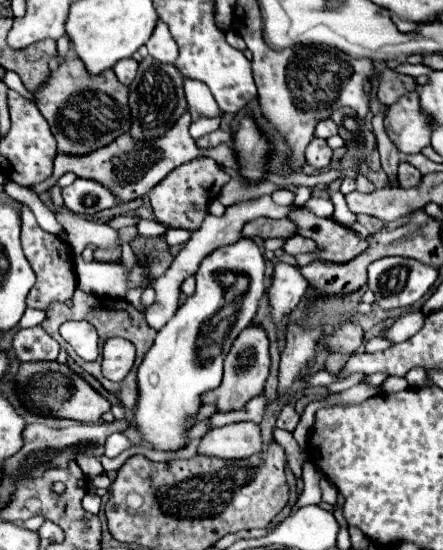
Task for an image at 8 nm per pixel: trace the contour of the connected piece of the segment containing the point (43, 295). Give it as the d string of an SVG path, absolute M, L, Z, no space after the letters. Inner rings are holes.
M18 204L18 208L20 208L20 216L22 216L22 250L24 250L28 262L34 268L34 274L36 274L36 284L28 292L26 306L38 308L38 310L48 310L48 304L68 302L76 290L76 274L72 270L74 268L74 262L72 262L74 252L60 236L44 232L38 226L32 210L26 204Z

